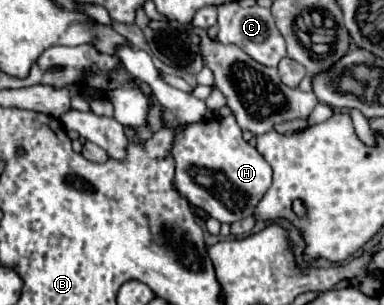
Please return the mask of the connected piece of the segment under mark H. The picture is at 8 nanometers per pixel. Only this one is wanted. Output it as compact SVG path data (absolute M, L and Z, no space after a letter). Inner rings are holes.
M234 115L188 125L188 129L178 133L172 155L176 159L176 189L192 205L204 209L220 223L234 223L254 215L256 205L272 183L270 165L250 143L242 139L242 129L238 127ZM214 173L216 177L212 177ZM218 173L220 195L216 195Z

